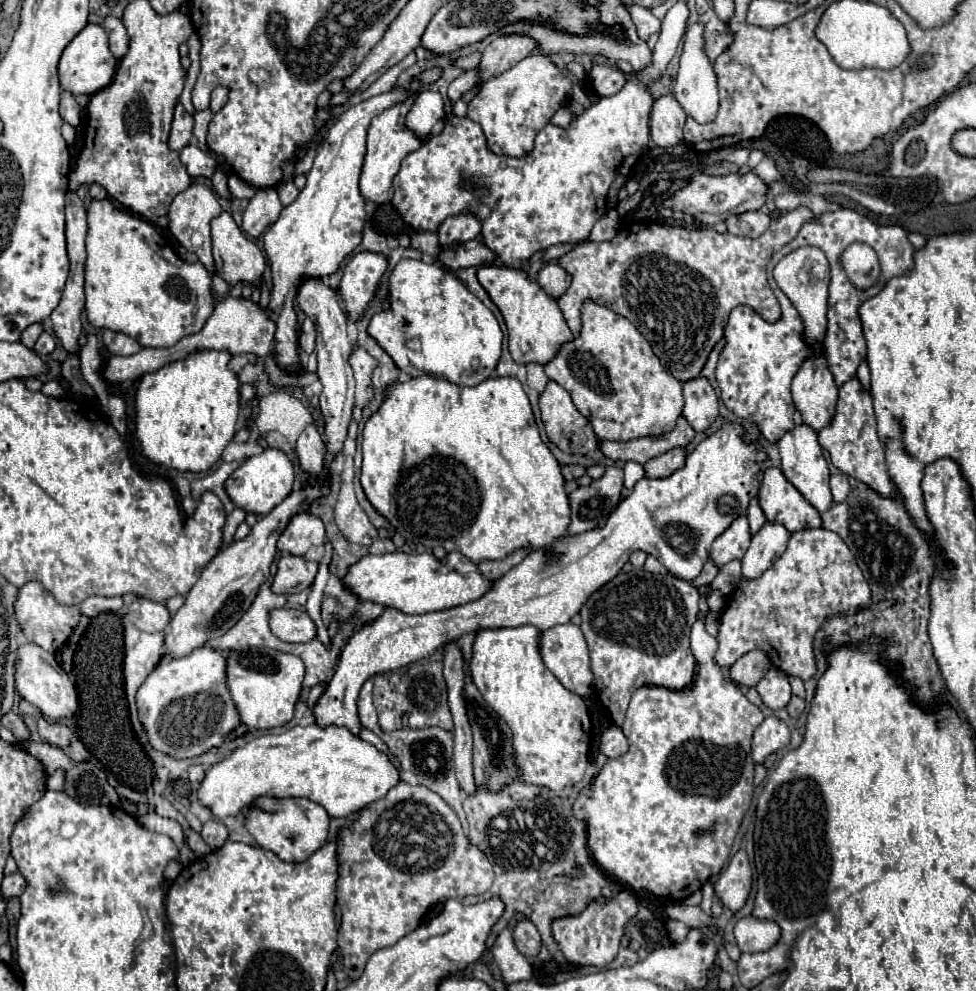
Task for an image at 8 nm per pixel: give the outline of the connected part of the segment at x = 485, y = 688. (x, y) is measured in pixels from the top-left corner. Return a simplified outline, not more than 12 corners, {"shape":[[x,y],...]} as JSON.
{"shape":[[533,625],[481,629],[469,671],[511,727],[521,781],[559,791],[589,763],[585,701]]}

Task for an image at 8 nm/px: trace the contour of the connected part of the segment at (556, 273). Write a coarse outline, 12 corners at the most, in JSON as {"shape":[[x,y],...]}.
{"shape":[[551,261],[539,271],[539,283],[557,299],[567,291],[571,277]]}

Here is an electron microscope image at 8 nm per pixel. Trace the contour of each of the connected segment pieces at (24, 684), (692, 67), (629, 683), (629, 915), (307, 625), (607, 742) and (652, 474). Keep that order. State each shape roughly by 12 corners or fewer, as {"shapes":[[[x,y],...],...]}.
{"shapes":[[[17,651],[15,687],[45,717],[77,713],[77,691],[55,655]],[[691,23],[675,97],[699,123],[719,109],[705,25]],[[621,571],[587,599],[593,685],[623,725],[637,689],[695,677],[689,581]],[[619,891],[579,915],[553,919],[567,961],[605,967],[617,957],[637,899]],[[275,609],[269,619],[275,637],[307,643],[317,625],[305,611]],[[605,729],[601,751],[609,759],[625,755],[629,745],[621,729]],[[671,449],[643,465],[645,477],[663,479],[685,463],[683,449]]]}

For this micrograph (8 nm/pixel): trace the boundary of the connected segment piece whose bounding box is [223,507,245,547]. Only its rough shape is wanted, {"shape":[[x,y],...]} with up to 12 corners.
{"shape":[[233,509],[225,523],[223,547],[233,541],[235,529],[245,521],[243,509]]}

